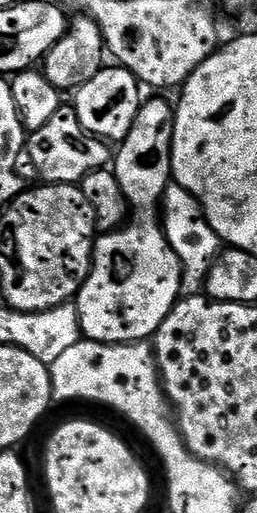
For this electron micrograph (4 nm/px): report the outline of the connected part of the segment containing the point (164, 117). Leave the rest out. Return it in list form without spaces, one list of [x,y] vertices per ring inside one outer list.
[[[141,102],[140,117],[134,121],[132,133],[122,140],[124,151],[117,150],[114,155],[114,170],[118,181],[124,189],[125,199],[130,201],[130,207],[135,214],[131,216],[130,222],[123,229],[117,229],[107,237],[101,238],[94,254],[92,254],[92,273],[90,278],[84,282],[84,290],[77,295],[74,306],[82,313],[83,334],[92,338],[95,343],[142,343],[149,337],[155,336],[156,329],[162,325],[162,321],[172,312],[173,303],[180,302],[181,294],[181,263],[178,256],[172,254],[172,247],[168,244],[164,236],[163,226],[158,222],[158,201],[163,200],[166,185],[173,182],[172,178],[172,125],[174,122],[174,107],[168,103],[148,103]]]

